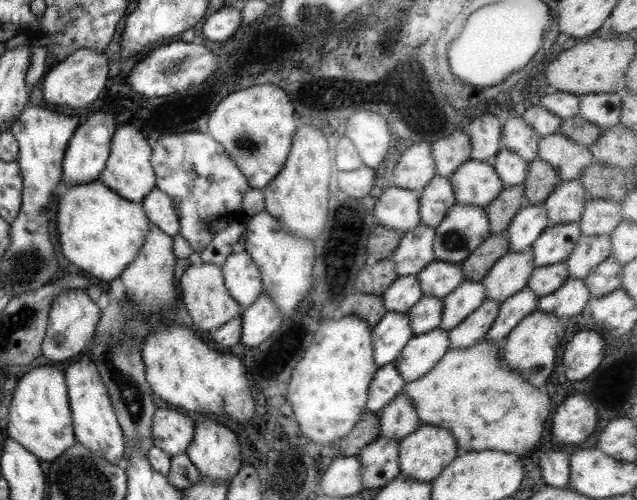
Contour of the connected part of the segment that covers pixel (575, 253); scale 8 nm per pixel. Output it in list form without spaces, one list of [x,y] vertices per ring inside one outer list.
[[[583,236],[576,242],[575,248],[565,259],[566,278],[583,280],[589,271],[599,265],[611,254],[610,237]]]

